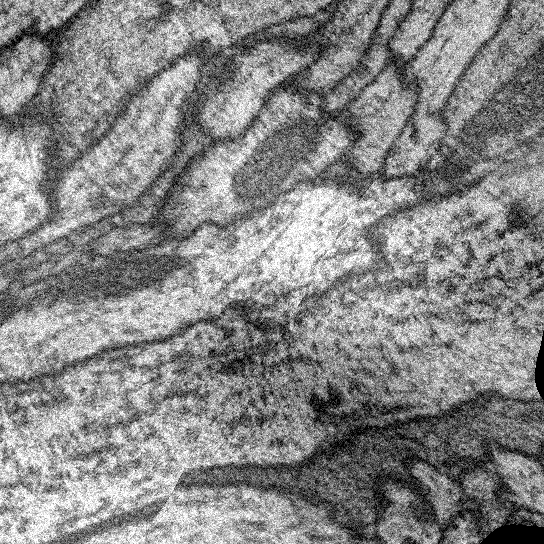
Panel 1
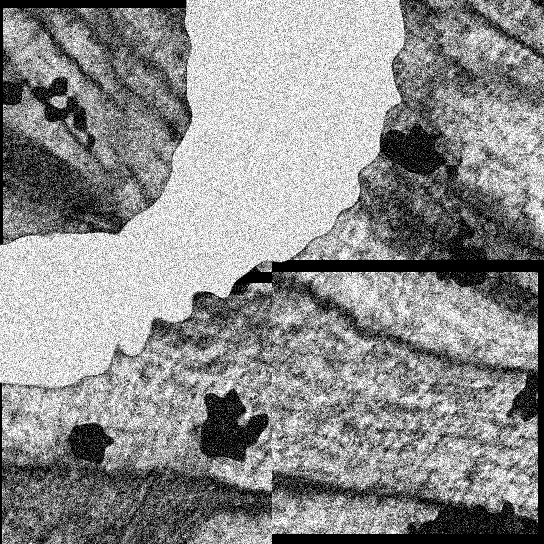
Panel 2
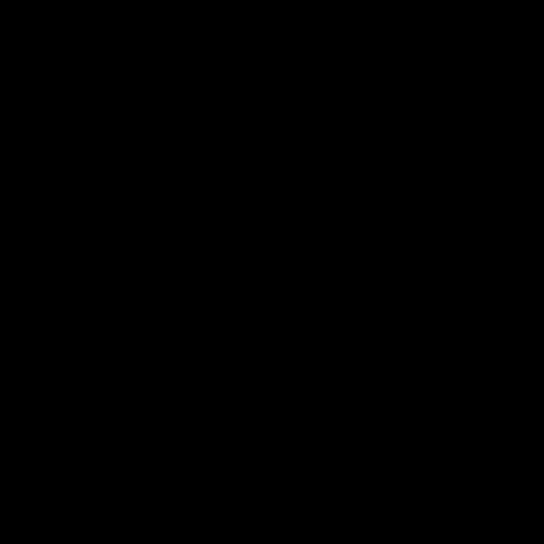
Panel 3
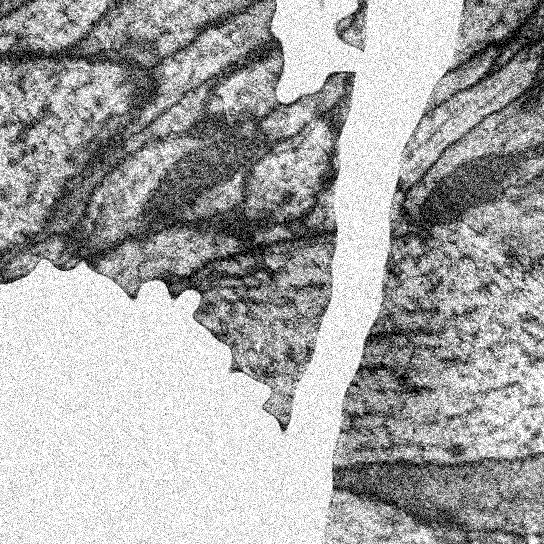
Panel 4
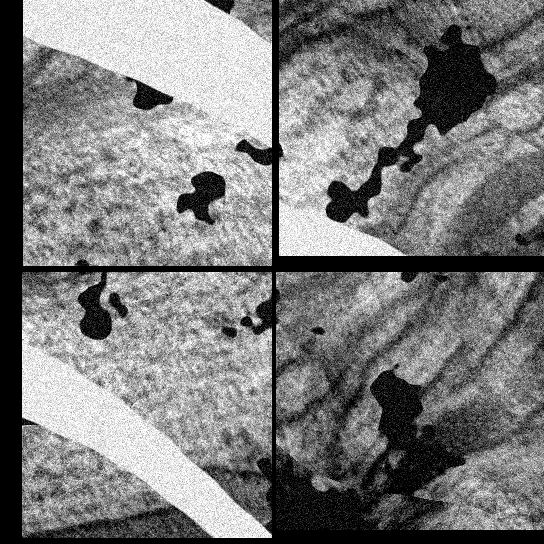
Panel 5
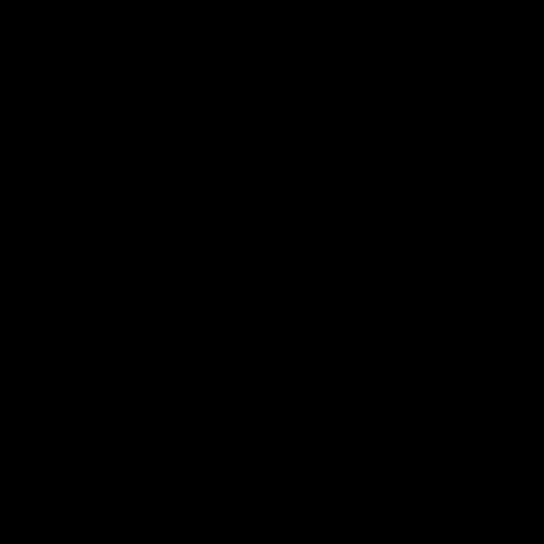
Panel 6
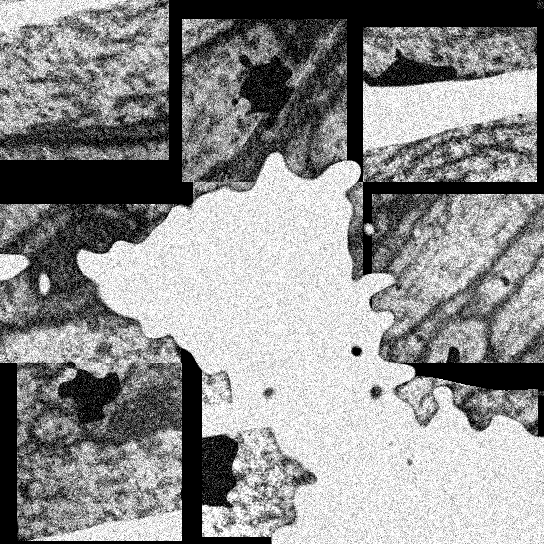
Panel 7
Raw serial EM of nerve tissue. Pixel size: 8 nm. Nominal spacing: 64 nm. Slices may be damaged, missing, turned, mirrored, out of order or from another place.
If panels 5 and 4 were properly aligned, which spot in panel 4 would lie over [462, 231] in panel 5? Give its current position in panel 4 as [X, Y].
[134, 231]

